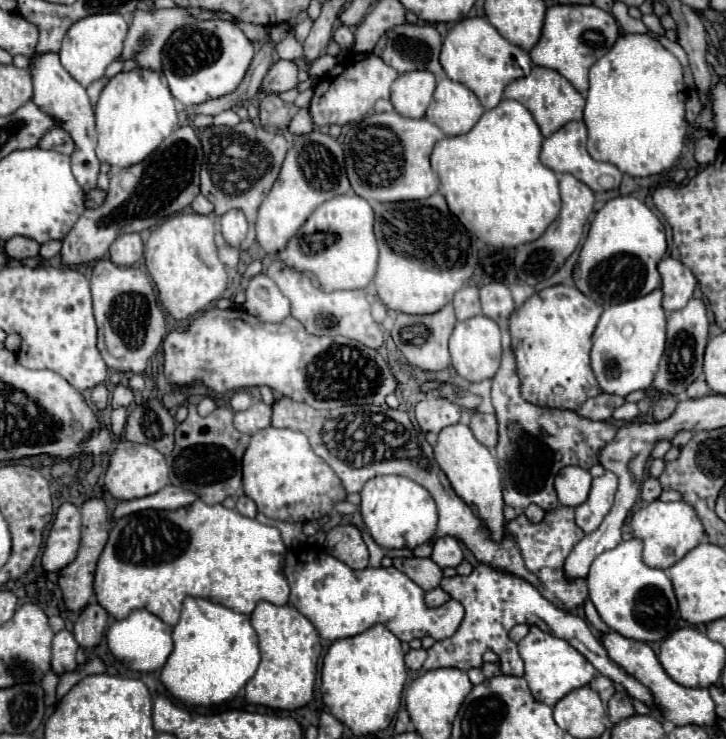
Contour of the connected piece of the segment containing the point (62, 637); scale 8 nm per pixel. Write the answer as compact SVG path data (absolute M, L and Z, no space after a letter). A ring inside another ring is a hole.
M67 629L59 631L53 637L53 657L51 657L51 669L55 675L63 675L69 673L77 667L75 663L75 653L77 653L79 645L73 637L73 633L69 633Z

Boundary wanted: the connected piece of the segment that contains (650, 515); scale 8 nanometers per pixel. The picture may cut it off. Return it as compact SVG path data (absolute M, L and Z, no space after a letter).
M653 501L633 513L631 527L633 527L633 537L641 539L645 545L643 549L645 565L657 567L657 569L673 567L691 549L695 549L703 541L703 535L705 535L703 523L699 521L695 509L691 509L691 505L687 505L685 501L675 501L675 503Z

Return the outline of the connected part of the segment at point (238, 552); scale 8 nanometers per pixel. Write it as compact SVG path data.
M201 499L189 507L177 511L141 511L115 521L109 531L107 545L99 557L95 571L95 599L115 621L127 617L135 609L147 609L155 613L161 621L175 627L179 621L181 605L187 595L209 597L217 605L235 609L237 613L251 615L259 601L273 605L285 605L289 597L289 585L283 573L285 545L281 541L279 529L271 525L261 525L257 519L243 517L235 509L223 505L207 505Z

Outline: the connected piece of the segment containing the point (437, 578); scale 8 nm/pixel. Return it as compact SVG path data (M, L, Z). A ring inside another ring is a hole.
M411 557L411 559L393 559L393 565L407 573L419 587L423 587L425 591L439 587L441 579L443 579L443 571L439 565L435 565L431 559L419 559L419 557Z

